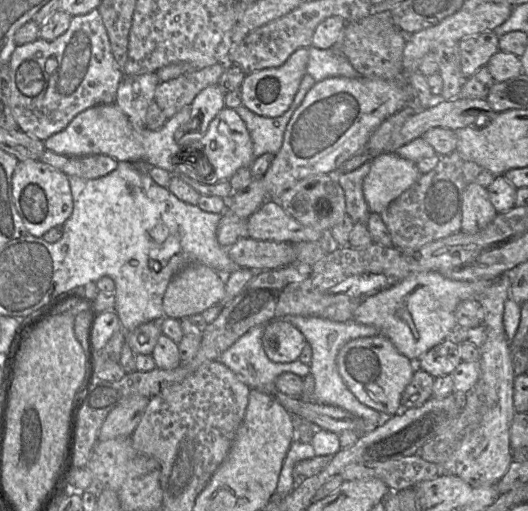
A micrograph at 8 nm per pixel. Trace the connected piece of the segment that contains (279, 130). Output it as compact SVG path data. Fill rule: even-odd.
M305 74L290 107L283 115L276 118L259 116L242 104L234 109L246 125L251 137L255 158L266 153L277 154L282 146L287 124L315 83L315 80L309 74Z

